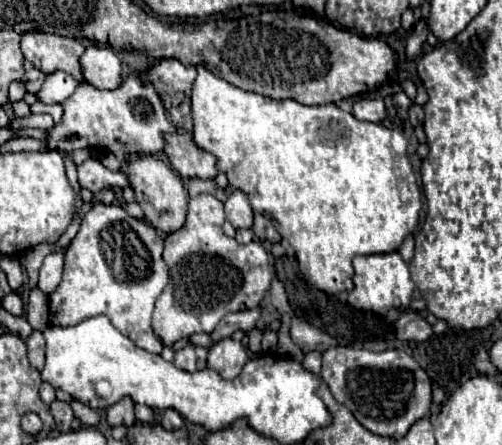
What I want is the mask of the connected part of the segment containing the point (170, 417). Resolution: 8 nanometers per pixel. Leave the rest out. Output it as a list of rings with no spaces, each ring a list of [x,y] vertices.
[[[167,409],[165,411],[165,415],[163,415],[163,419],[161,419],[161,425],[165,427],[165,429],[181,429],[183,425],[185,425],[185,419],[183,419],[183,415],[179,413],[179,411],[175,411],[175,409]]]

